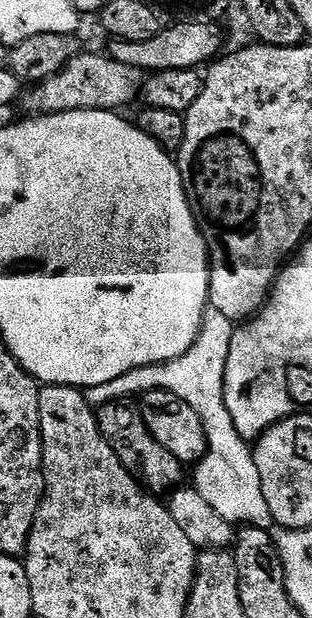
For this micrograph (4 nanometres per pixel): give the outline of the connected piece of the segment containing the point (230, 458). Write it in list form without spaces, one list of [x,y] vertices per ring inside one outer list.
[[[209,308],[204,315],[204,322],[200,328],[200,334],[195,343],[178,359],[170,359],[161,365],[147,365],[131,369],[128,373],[123,373],[118,379],[110,383],[98,383],[98,387],[90,387],[83,390],[86,403],[90,403],[95,410],[101,409],[104,405],[109,405],[115,401],[128,401],[129,399],[139,398],[150,391],[170,391],[170,395],[178,395],[182,403],[187,403],[196,414],[198,419],[202,419],[202,427],[206,431],[208,440],[208,451],[199,463],[195,466],[196,481],[194,487],[222,520],[229,521],[233,527],[247,527],[253,525],[259,529],[271,530],[274,522],[272,512],[266,503],[266,495],[262,495],[262,477],[258,475],[258,463],[253,446],[238,435],[238,427],[234,427],[234,419],[230,419],[230,411],[226,411],[224,402],[224,380],[226,379],[226,359],[230,355],[230,339],[234,332],[234,323],[222,315],[222,311]]]

